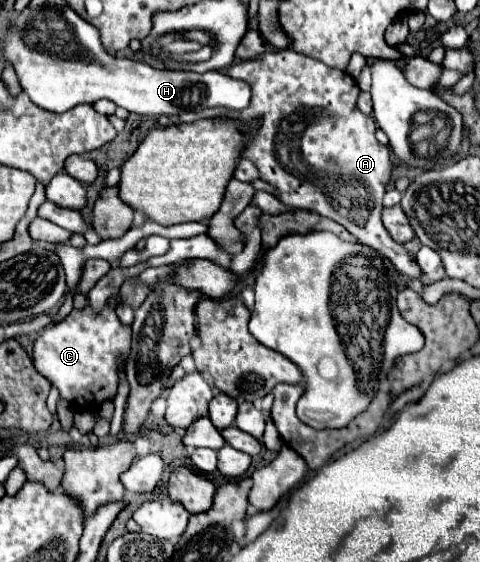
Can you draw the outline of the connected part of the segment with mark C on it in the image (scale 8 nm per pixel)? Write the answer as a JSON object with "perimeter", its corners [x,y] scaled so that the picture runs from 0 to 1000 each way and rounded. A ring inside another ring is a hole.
{"perimeter":[[[188,546],[175,553],[150,553],[133,571],[96,582],[79,600],[71,610],[71,653],[113,689],[121,689],[125,706],[142,717],[163,728],[200,731],[200,721],[242,706],[242,635],[250,632],[258,639],[267,632],[271,603],[271,582],[258,582],[229,546],[217,546],[208,560],[196,560]]]}

